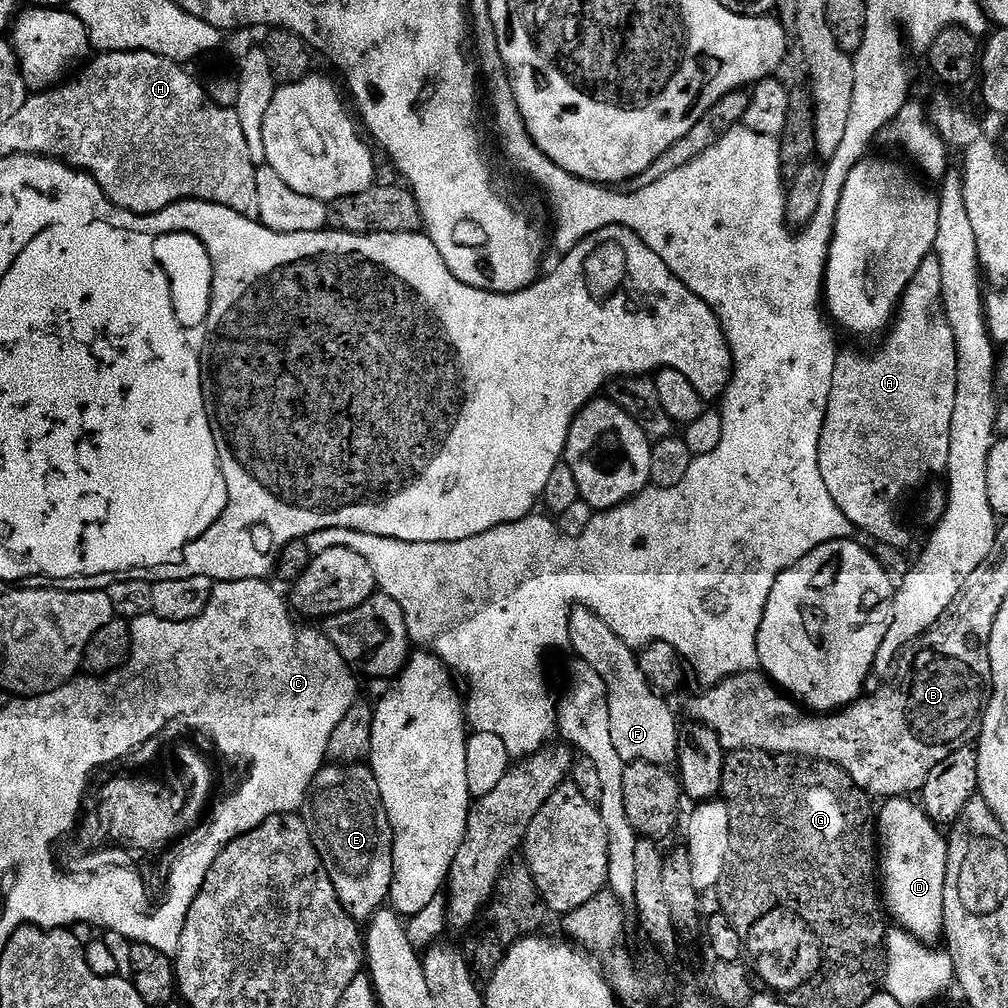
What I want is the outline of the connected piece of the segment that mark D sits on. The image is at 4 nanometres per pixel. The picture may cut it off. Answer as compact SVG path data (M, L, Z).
M888 798L878 808L878 844L882 849L882 900L889 917L897 920L907 935L929 946L944 934L944 891L948 877L948 842L943 832L925 814L919 803L908 798Z

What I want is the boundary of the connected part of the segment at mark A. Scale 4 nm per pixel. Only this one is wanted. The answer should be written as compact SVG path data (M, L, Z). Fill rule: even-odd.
M931 255L924 259L922 266L918 266L912 281L904 291L904 295L900 297L894 323L887 333L887 336L889 335L888 341L877 352L872 352L869 356L863 356L860 352L846 352L846 350L839 353L837 365L834 366L834 382L830 386L828 409L826 410L826 418L820 435L820 445L818 446L818 466L822 470L822 482L826 482L826 490L830 490L830 498L834 498L838 510L842 510L842 514L846 514L846 518L852 524L853 529L860 531L861 528L862 531L869 532L873 536L873 541L889 544L901 550L907 549L908 532L900 525L900 516L896 513L896 503L911 488L926 483L931 476L943 477L947 473L947 463L950 459L950 430L953 421L954 398L957 393L958 354L955 350L954 330L948 324L944 312L941 311L942 298L942 268L936 255Z

